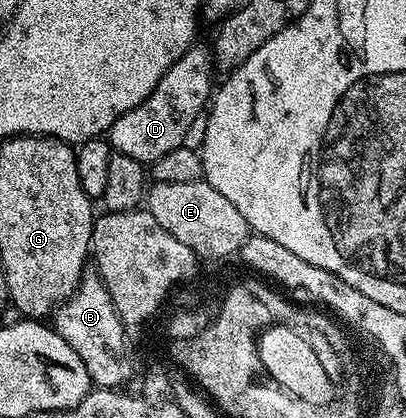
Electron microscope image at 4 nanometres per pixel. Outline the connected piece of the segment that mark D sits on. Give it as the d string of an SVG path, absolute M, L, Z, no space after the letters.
M192 45L170 67L165 77L161 77L157 89L153 89L153 93L149 93L149 97L141 101L141 105L117 117L109 132L109 142L118 154L150 165L165 157L165 153L173 153L173 149L183 146L189 125L193 125L194 119L205 111L213 95L213 55L208 48L206 51L199 46Z

